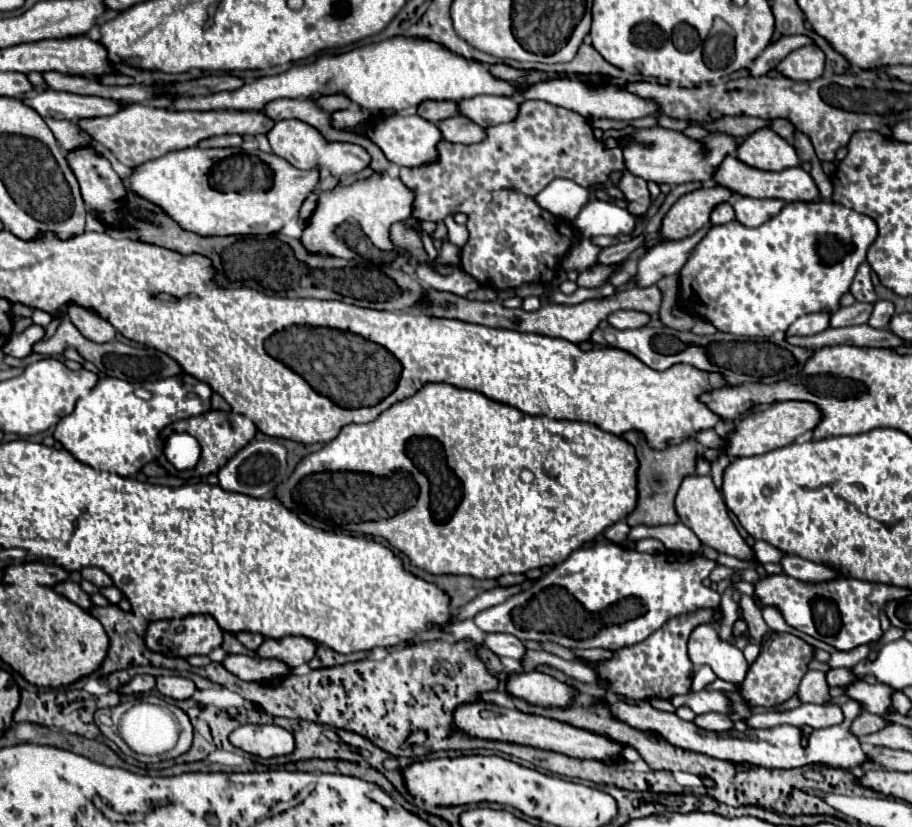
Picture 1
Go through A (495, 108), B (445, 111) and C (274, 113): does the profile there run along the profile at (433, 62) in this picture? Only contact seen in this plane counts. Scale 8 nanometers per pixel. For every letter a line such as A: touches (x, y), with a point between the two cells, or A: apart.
A: touches (487, 94)
B: touches (436, 100)
C: touches (285, 97)

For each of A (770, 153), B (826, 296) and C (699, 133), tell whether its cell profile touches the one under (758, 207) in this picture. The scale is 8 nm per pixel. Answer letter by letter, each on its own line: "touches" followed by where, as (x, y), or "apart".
A: apart
B: touches (763, 222)
C: apart

